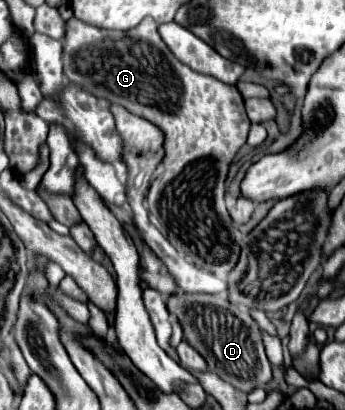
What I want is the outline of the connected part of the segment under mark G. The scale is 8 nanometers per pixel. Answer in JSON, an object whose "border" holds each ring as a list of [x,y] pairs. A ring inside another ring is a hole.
{"border":[[[76,17],[68,19],[62,51],[64,77],[70,79],[70,83],[78,83],[94,97],[122,105],[130,113],[152,121],[164,133],[164,173],[150,183],[146,197],[152,223],[176,247],[182,259],[224,279],[228,271],[238,263],[242,241],[242,233],[234,229],[234,223],[224,205],[224,181],[232,157],[246,143],[250,119],[244,111],[244,99],[236,85],[226,85],[216,77],[196,73],[180,63],[160,39],[156,27],[158,25],[154,23],[154,19],[144,19],[130,31],[108,31],[92,27]]]}

